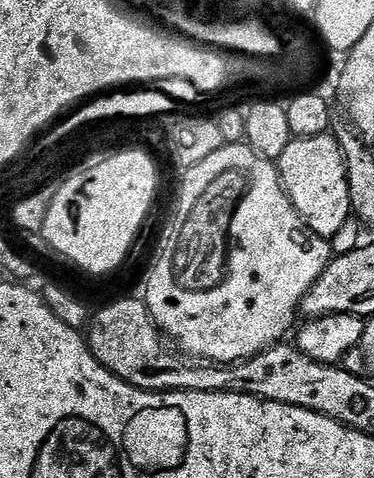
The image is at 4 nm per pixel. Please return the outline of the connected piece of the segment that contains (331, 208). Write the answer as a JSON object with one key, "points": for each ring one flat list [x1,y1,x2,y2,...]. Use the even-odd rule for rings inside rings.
{"points":[[325,134,322,136,297,136,292,139,290,146,282,150,282,158,278,162,280,170,280,183,284,186,284,192,290,198,294,210,306,222,314,234,330,238,342,230,342,225,352,216,350,206,350,186,346,178,346,158,342,154,340,144,335,135]]}

